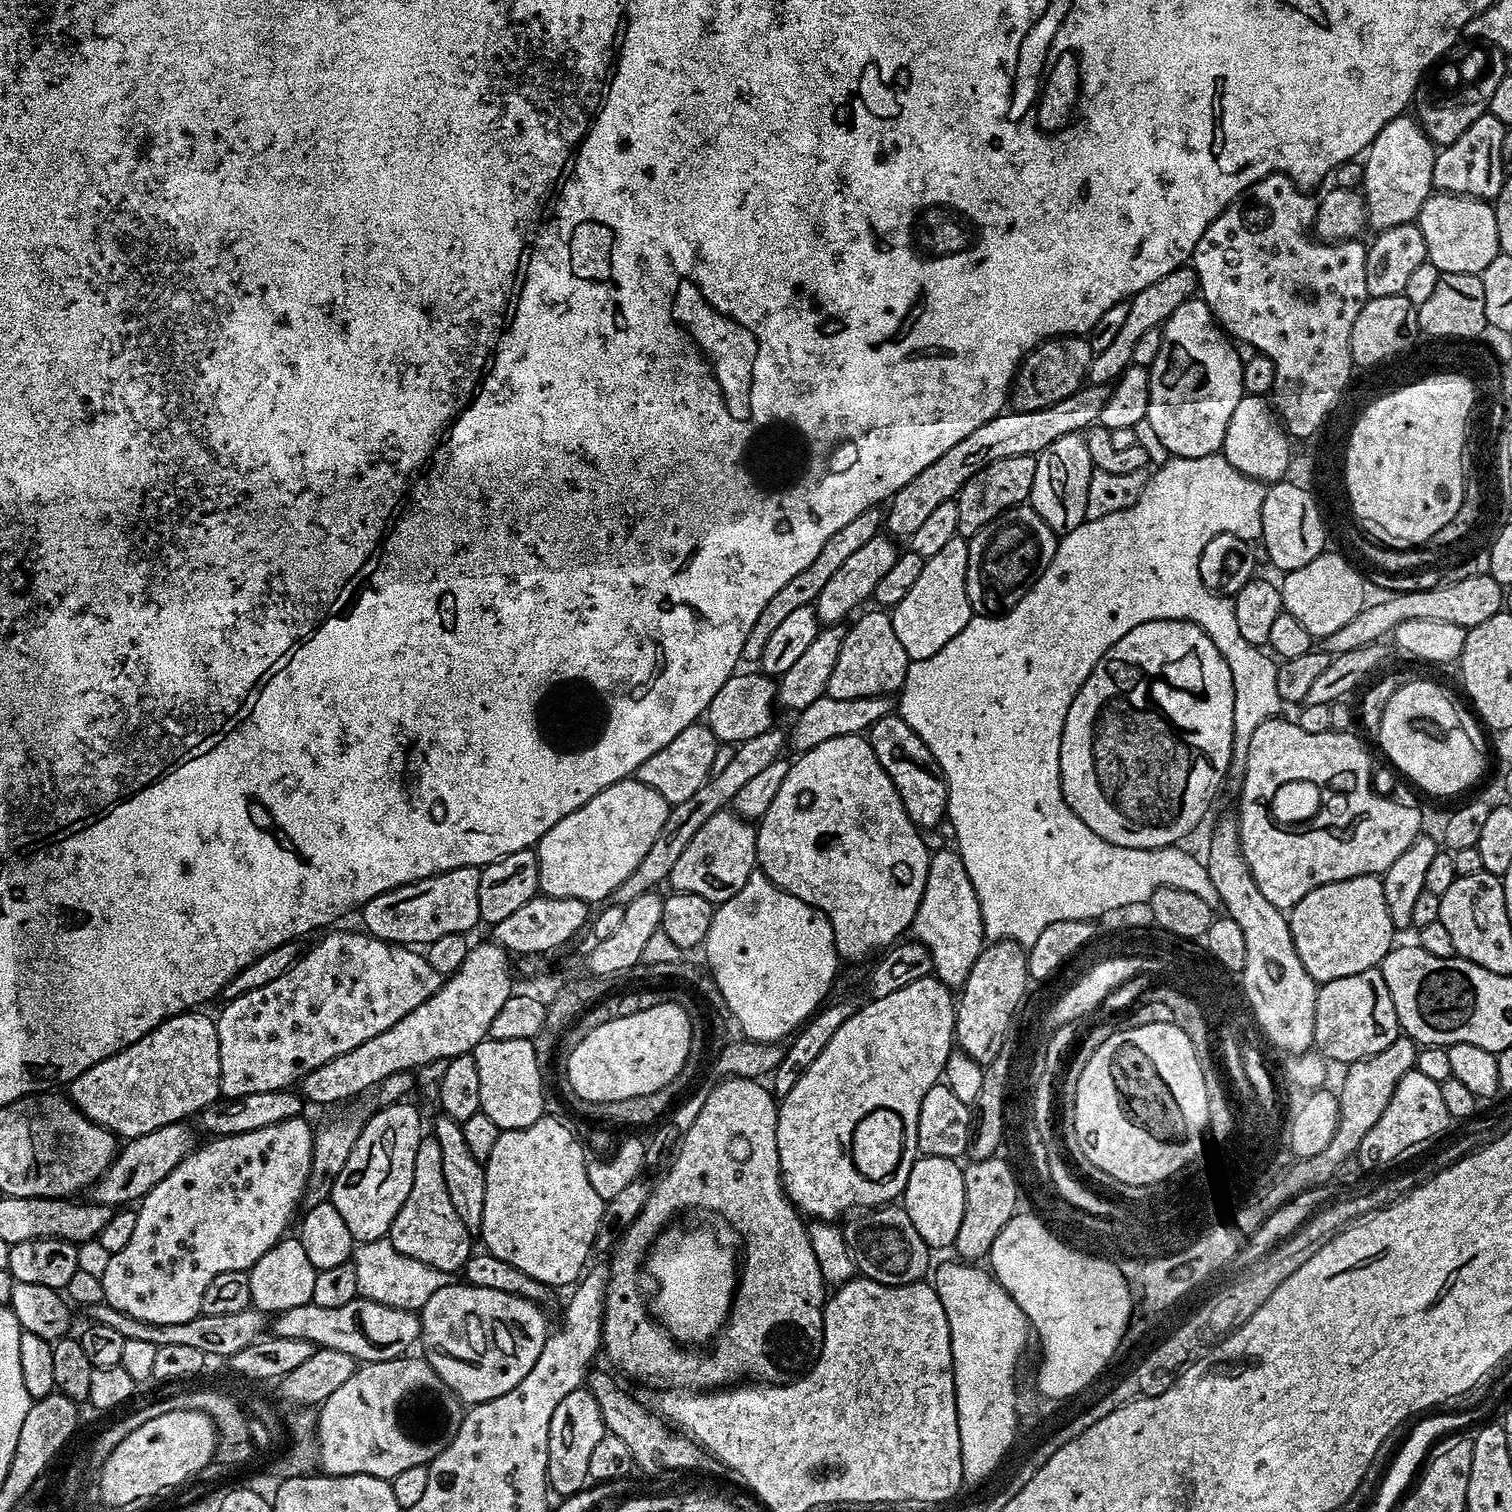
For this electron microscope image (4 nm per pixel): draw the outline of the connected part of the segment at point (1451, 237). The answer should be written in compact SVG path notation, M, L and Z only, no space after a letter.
M1436 192L1422 206L1418 223L1422 238L1426 238L1427 263L1438 266L1440 272L1454 274L1482 274L1494 258L1501 255L1498 242L1498 222L1495 207L1487 200L1476 200L1472 196L1455 196L1452 192Z

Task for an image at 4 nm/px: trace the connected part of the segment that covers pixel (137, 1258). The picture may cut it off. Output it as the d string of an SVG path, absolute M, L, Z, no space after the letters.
M299 1115L286 1122L278 1122L278 1126L266 1126L262 1130L250 1130L246 1134L237 1136L218 1136L209 1139L207 1141L209 1144L201 1143L185 1160L178 1162L178 1166L174 1166L174 1170L170 1170L170 1174L166 1174L166 1178L162 1178L162 1182L158 1182L158 1186L154 1186L154 1190L147 1192L143 1200L139 1201L138 1207L135 1209L137 1222L130 1242L127 1242L122 1250L118 1250L117 1253L110 1256L109 1265L106 1266L103 1276L100 1277L106 1303L114 1306L114 1310L122 1310L122 1314L130 1314L130 1318L138 1318L142 1322L154 1322L155 1324L190 1322L190 1318L201 1315L202 1294L206 1294L206 1286L210 1286L210 1282L214 1282L214 1278L218 1278L218 1274L222 1274L226 1270L247 1272L254 1266L254 1262L258 1262L258 1258L262 1258L262 1254L266 1254L266 1250L270 1250L270 1246L285 1239L287 1232L284 1231L287 1230L288 1223L291 1222L292 1215L296 1212L296 1207L298 1209L301 1207L304 1191L312 1173L314 1128L304 1119L303 1115Z

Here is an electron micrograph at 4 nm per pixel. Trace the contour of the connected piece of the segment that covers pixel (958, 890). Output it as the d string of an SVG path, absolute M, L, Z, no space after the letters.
M948 848L931 853L922 902L914 914L910 932L929 951L936 979L947 988L959 990L963 988L974 962L978 962L986 937L978 894L966 874L959 852Z

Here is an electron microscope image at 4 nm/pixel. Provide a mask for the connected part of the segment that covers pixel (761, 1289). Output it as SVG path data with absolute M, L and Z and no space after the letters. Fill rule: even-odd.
M729 1076L716 1083L720 1084L708 1088L708 1097L701 1113L694 1119L690 1130L686 1130L679 1140L664 1172L666 1174L659 1177L641 1212L620 1233L614 1245L611 1253L612 1264L610 1263L611 1279L604 1287L604 1318L600 1335L602 1352L603 1355L608 1355L608 1360L614 1367L621 1368L628 1376L669 1380L672 1383L669 1385L683 1386L688 1390L728 1386L741 1378L751 1378L761 1384L789 1384L812 1367L824 1341L826 1285L822 1266L818 1266L818 1258L814 1258L805 1217L784 1193L776 1133L778 1104L773 1093L765 1085L764 1089L759 1079ZM687 1208L721 1212L740 1231L740 1236L744 1239L744 1258L742 1254L731 1313L727 1323L714 1337L714 1343L703 1350L677 1343L653 1319L647 1307L640 1308L637 1312L628 1312L628 1308L636 1304L636 1271L639 1268L641 1271L661 1231L668 1228L676 1220L675 1216Z

